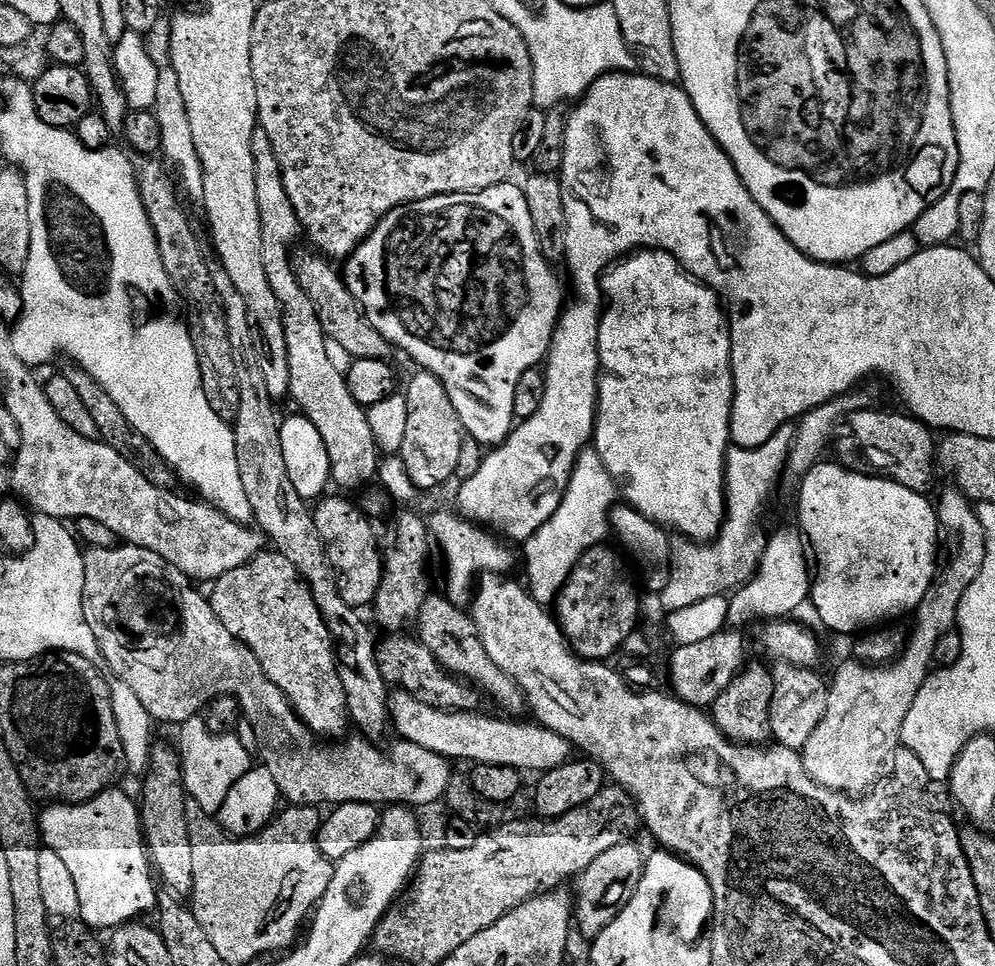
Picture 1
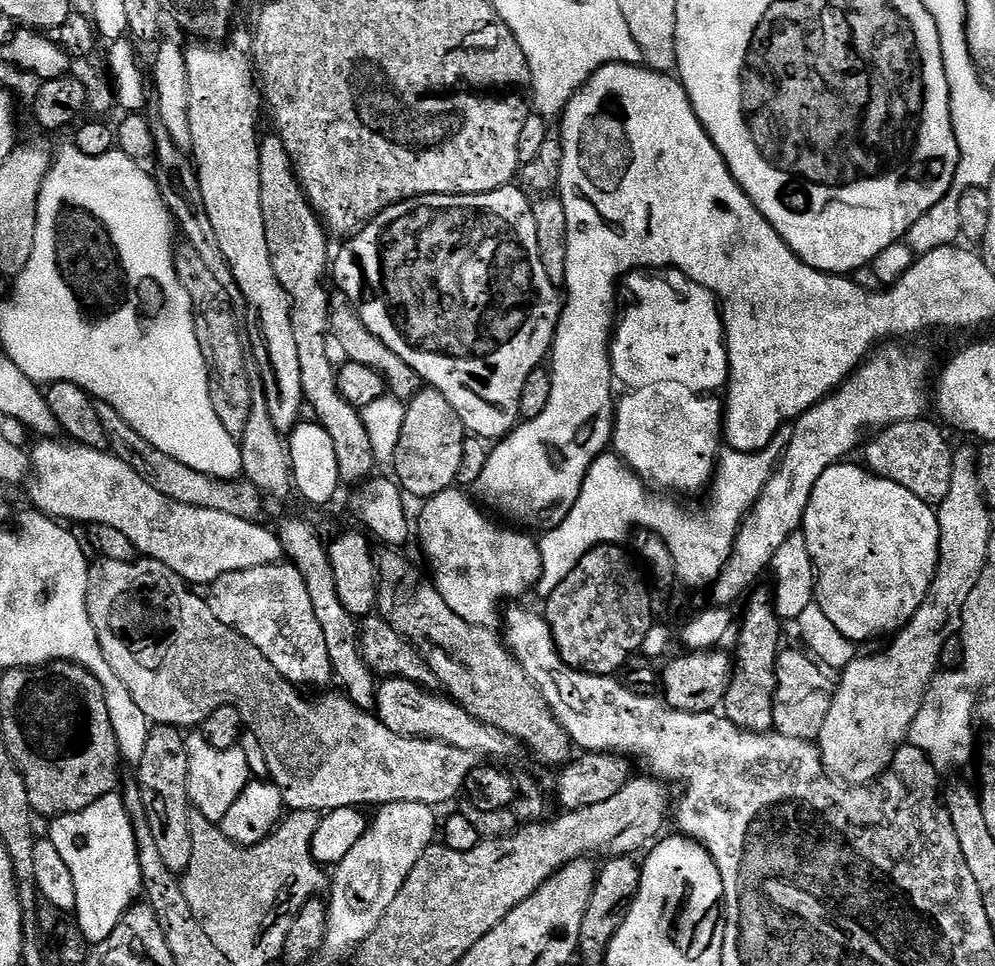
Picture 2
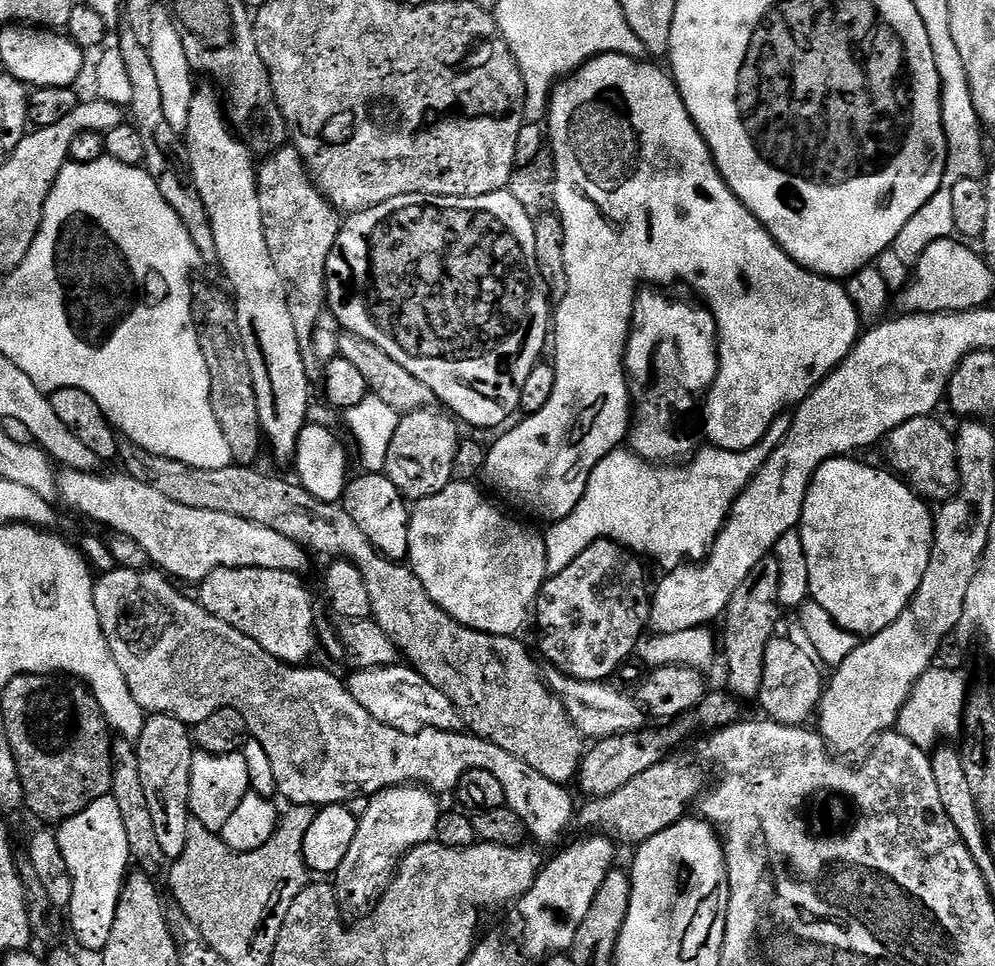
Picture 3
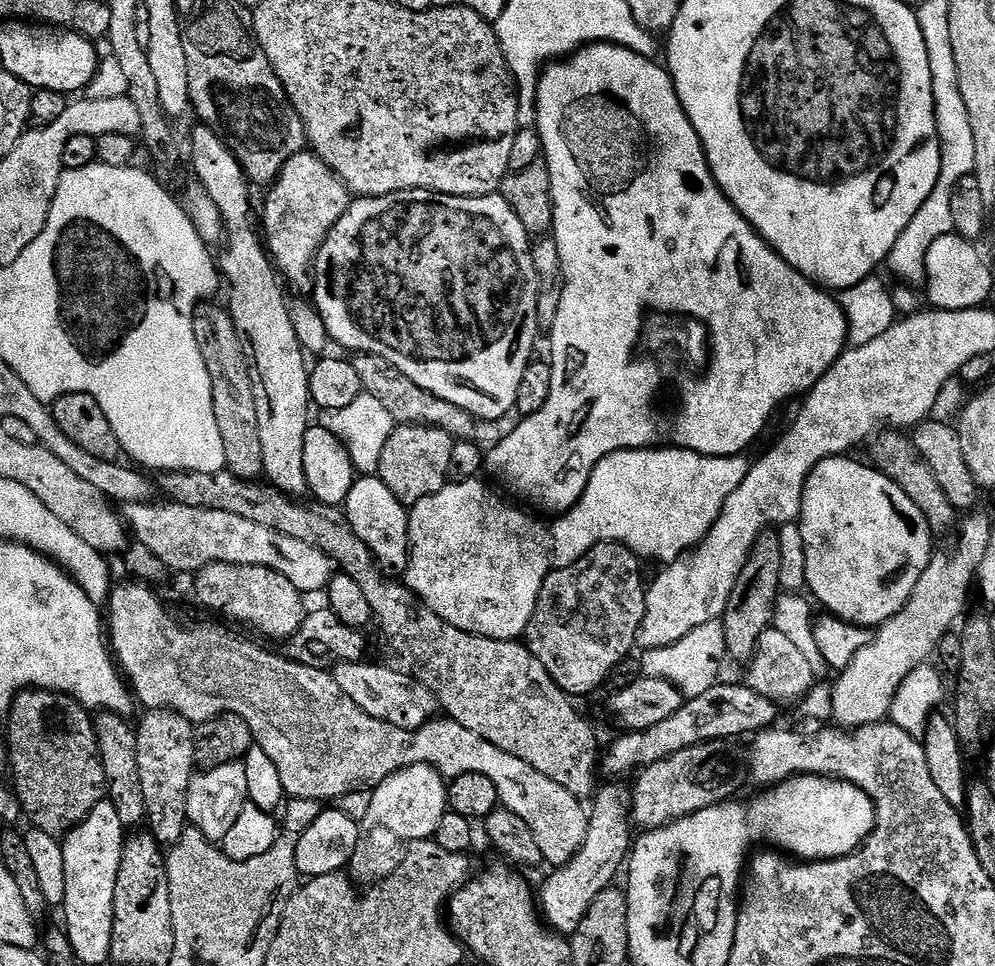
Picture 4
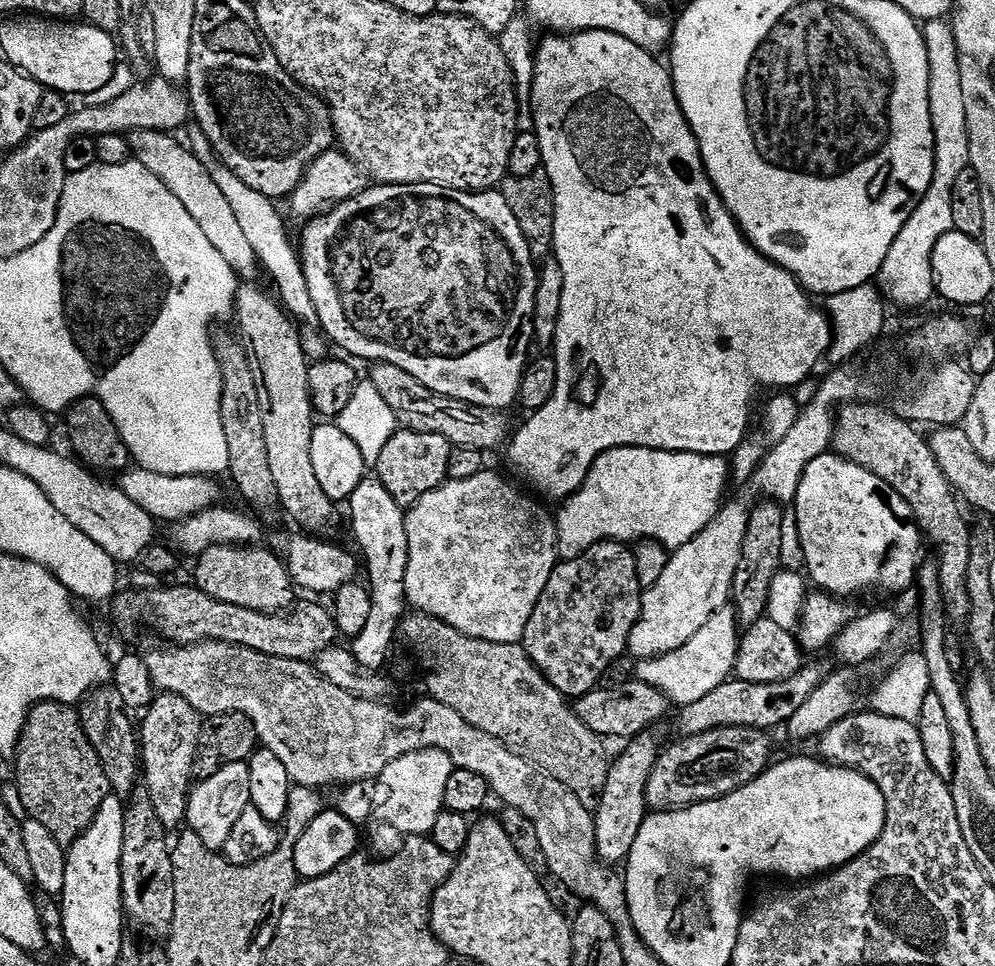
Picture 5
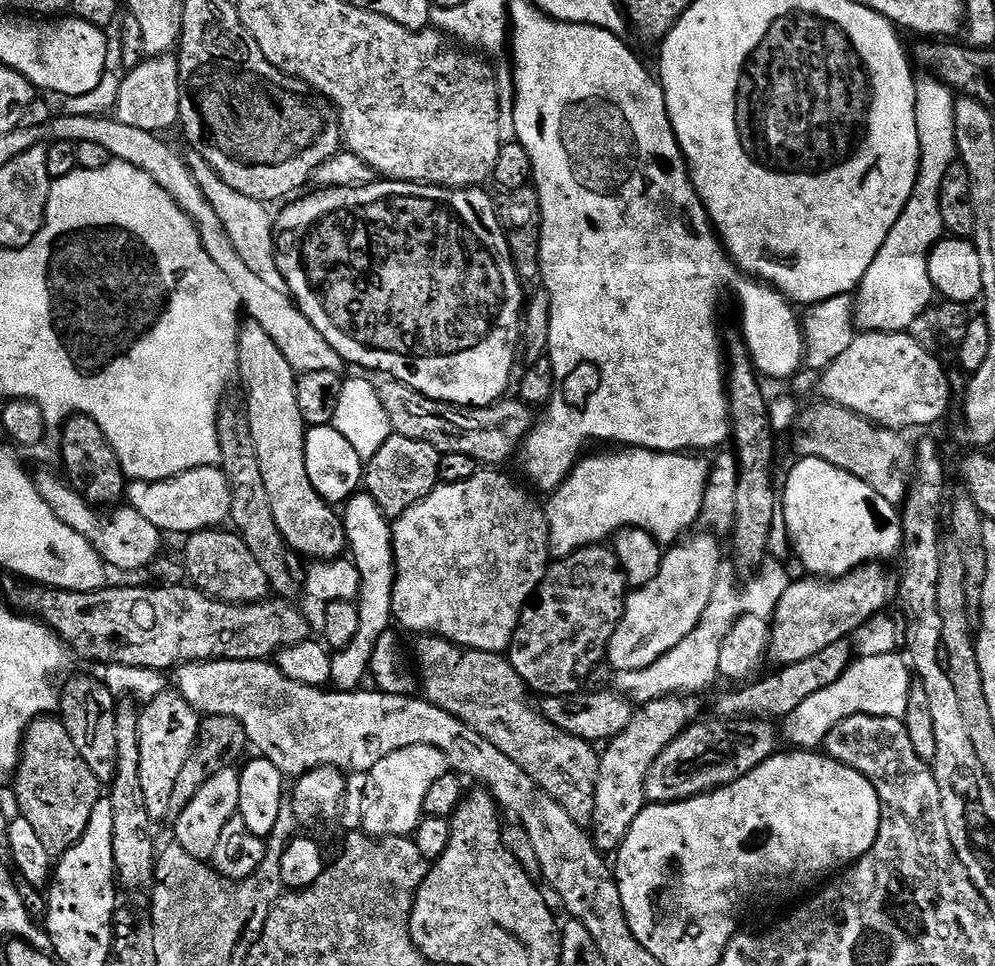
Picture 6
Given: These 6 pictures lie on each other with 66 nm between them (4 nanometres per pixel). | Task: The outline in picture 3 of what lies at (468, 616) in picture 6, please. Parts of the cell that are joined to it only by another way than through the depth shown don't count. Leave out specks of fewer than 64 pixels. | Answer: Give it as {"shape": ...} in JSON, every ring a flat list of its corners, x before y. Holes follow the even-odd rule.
{"shape":[[453,482,430,498,415,501,409,518,406,560,412,572,418,574,418,582,426,586,426,594,430,594,450,618,486,634,516,636,527,620,529,623,536,595,550,575,546,542,530,525,519,524,514,517,499,512,476,486,472,482]]}

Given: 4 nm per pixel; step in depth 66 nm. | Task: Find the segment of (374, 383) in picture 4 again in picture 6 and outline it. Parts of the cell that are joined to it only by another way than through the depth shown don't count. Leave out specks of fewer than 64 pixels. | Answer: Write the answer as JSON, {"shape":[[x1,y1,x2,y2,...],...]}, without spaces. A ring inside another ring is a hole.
{"shape":[[395,378,385,379,385,384,379,385,382,404,386,406,386,412,392,423,392,431,397,436,414,438,422,442,430,442,441,453,447,454,457,452,458,454,470,454,470,458,480,461,484,466,500,466,503,460,508,460,512,455,517,455,518,449,527,440,530,431,528,424,529,405,519,398,505,398,496,401,495,404,488,404,484,408,462,408,459,404,447,404,441,400,431,400,426,398,418,390,414,390,410,385,403,384,401,380]]}

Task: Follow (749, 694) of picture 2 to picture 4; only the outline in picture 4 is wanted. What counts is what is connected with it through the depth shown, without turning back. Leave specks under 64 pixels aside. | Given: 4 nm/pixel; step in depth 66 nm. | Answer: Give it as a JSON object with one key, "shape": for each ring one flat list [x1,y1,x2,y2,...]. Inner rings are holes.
{"shape":[[772,530,761,532,746,558,746,566,742,566,742,574,738,574,738,582,734,582,734,590,730,590,730,598,722,617,724,647,731,659,733,656,741,662,751,660,756,653,758,638,762,638,764,631,773,627,775,620,772,619,775,616,777,619,778,601,782,596,779,582,781,569,782,549,777,533]]}

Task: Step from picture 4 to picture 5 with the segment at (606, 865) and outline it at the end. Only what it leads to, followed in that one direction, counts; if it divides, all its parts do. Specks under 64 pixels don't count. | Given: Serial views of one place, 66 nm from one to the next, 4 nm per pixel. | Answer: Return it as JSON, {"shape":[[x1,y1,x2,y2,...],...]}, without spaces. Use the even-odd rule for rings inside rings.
{"shape":[[651,731,641,736,633,736,623,745,624,753,613,759,609,766,609,781,640,780,640,784,628,784,624,792,620,788,608,786,600,797,599,807,594,812,596,822,596,854,609,866,619,865,627,861,630,850,634,846,634,838,638,838,638,830,642,830,642,822,648,808,648,783,652,768,656,764,658,747]]}

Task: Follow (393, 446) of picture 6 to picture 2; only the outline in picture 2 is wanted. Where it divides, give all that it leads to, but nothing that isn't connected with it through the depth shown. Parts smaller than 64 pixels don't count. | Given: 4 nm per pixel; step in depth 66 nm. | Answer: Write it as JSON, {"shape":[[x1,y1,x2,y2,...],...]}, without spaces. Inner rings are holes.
{"shape":[[421,387,420,391,407,401,402,422,402,434,398,438,398,448,391,460,396,467,394,480,409,497,427,498,445,492,457,483,458,466,462,462,462,446,466,429,462,418,442,398,436,388]]}

